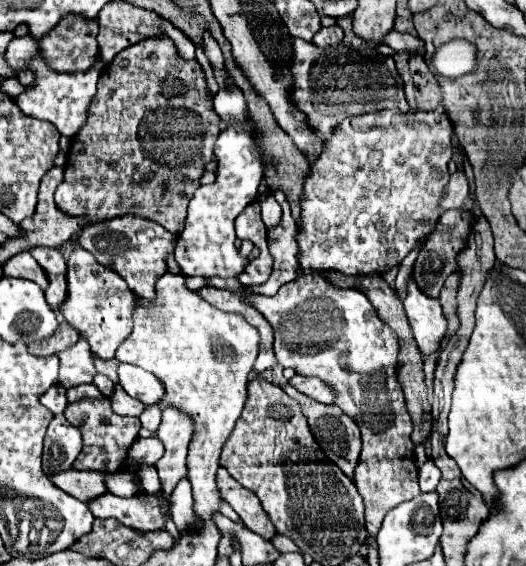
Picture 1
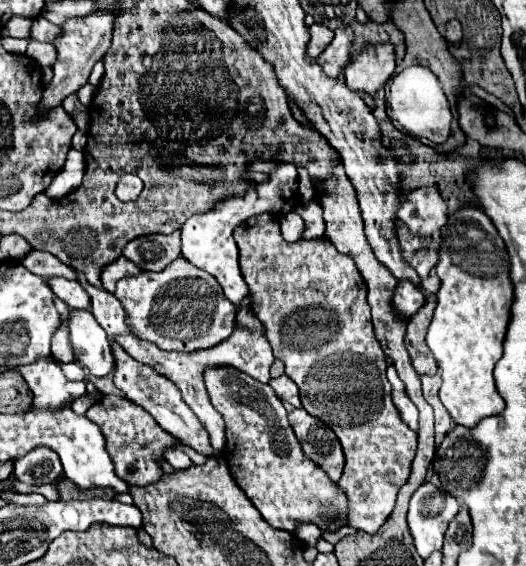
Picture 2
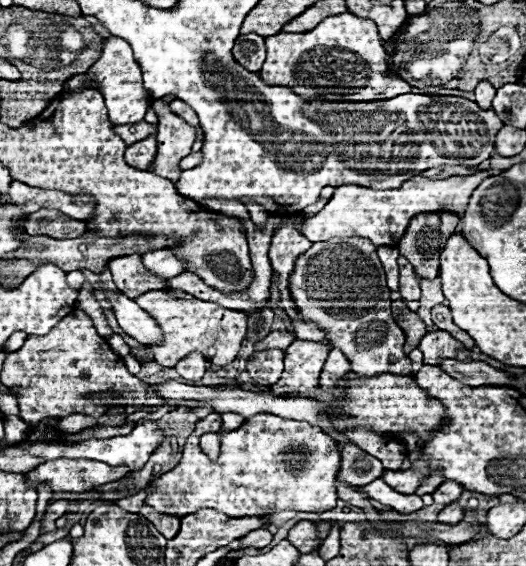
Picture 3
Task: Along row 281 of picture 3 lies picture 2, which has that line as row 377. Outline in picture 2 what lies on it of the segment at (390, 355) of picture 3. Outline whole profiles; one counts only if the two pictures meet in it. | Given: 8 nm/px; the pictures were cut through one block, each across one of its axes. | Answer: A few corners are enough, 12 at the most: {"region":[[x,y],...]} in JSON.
{"region":[[276,216],[234,230],[252,312],[338,436],[346,522],[376,532],[418,434],[366,284]]}

